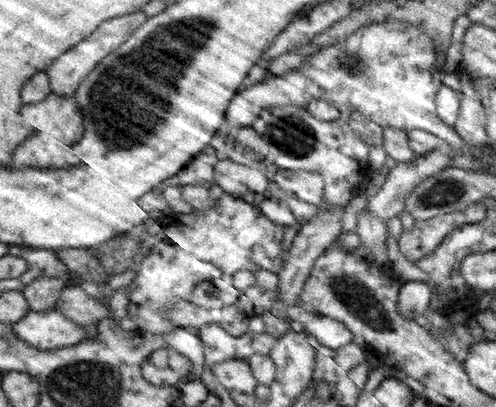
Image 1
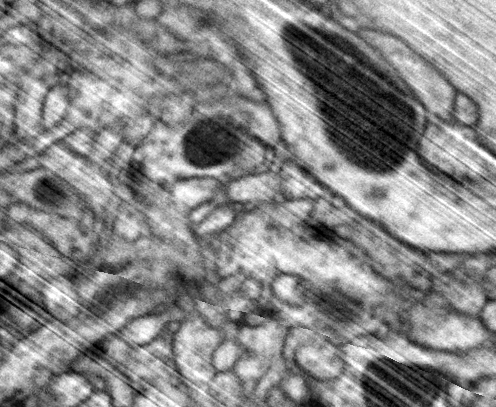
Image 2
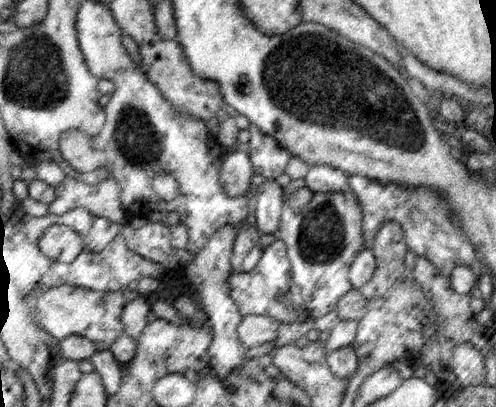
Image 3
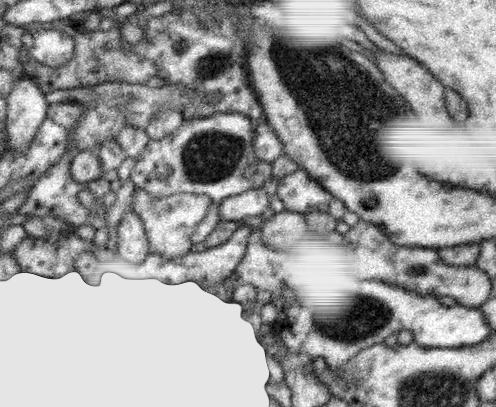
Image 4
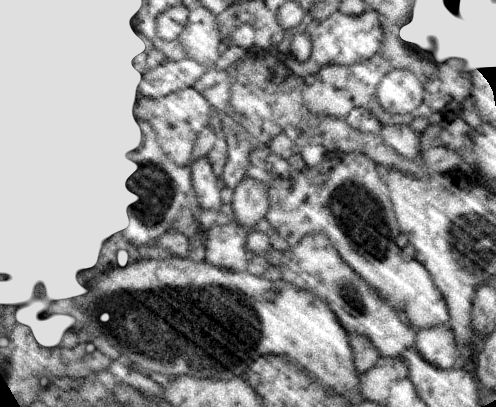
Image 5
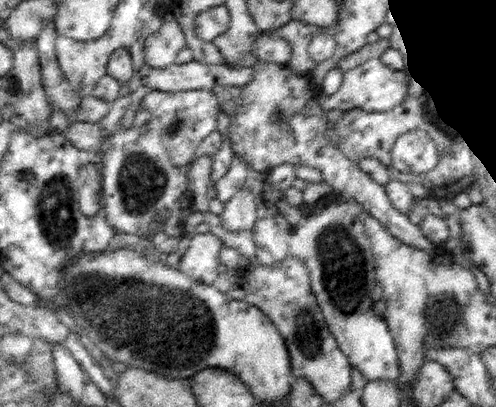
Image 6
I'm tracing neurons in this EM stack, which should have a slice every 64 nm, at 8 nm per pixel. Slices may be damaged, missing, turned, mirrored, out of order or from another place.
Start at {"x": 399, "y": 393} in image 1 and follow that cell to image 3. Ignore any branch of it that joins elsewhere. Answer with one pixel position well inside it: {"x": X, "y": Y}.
{"x": 87, "y": 404}

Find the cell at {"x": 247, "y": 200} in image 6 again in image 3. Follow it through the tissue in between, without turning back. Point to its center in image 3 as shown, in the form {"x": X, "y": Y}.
{"x": 235, "y": 174}

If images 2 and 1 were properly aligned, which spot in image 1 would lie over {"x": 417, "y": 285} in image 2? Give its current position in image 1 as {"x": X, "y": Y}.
{"x": 94, "y": 280}

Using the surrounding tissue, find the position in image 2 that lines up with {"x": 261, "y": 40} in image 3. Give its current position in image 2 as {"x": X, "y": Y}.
{"x": 416, "y": 169}

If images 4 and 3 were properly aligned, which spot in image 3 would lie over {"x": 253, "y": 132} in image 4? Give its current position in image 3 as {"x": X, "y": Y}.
{"x": 338, "y": 184}

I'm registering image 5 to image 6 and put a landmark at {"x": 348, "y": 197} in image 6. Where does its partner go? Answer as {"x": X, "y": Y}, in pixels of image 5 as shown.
{"x": 350, "y": 154}

